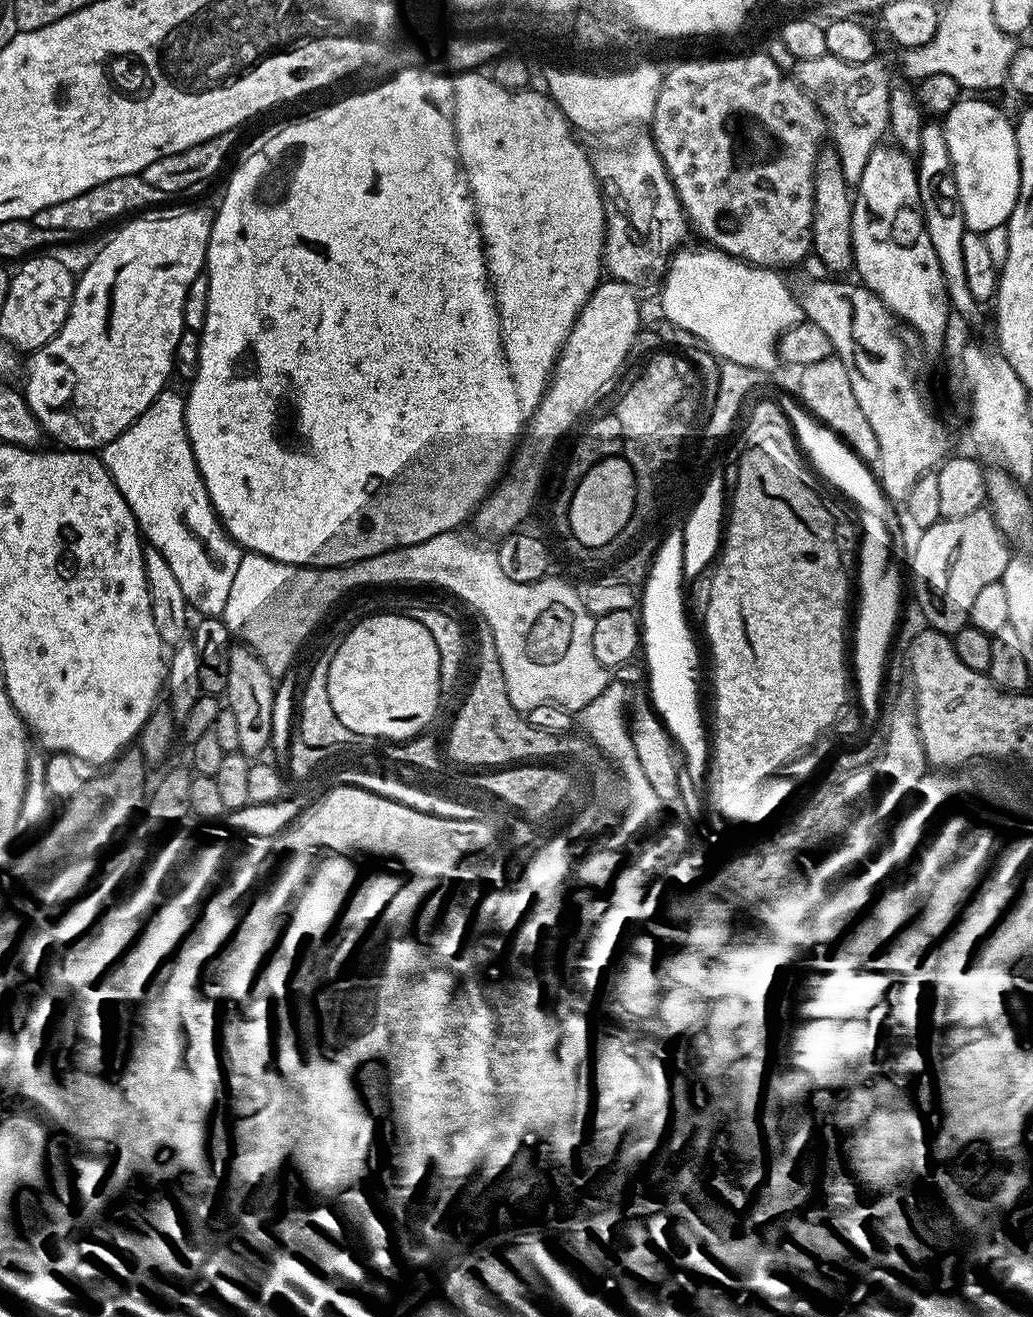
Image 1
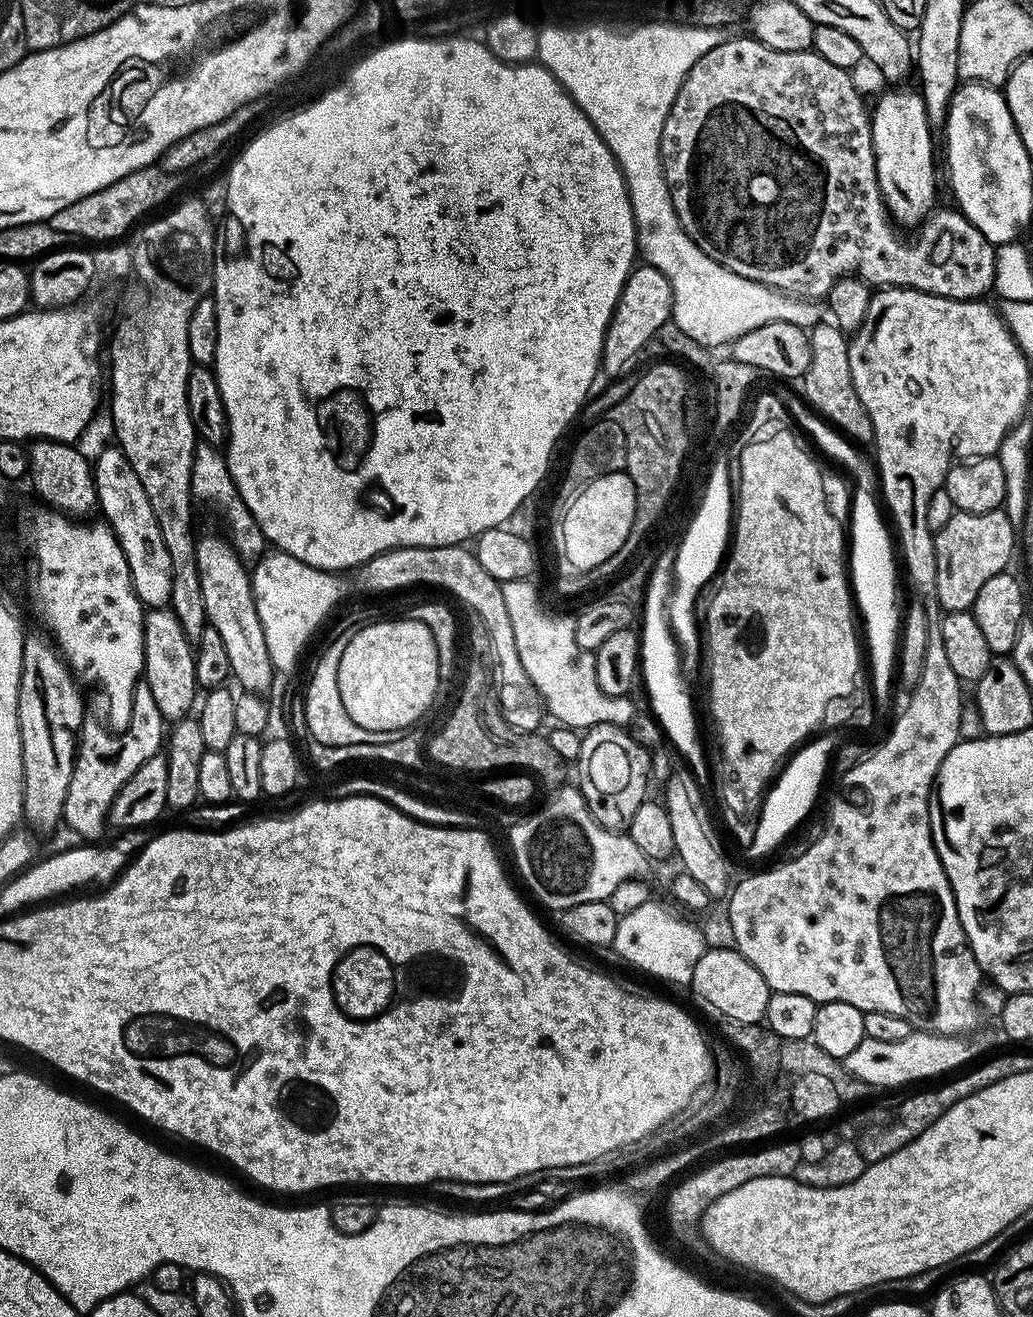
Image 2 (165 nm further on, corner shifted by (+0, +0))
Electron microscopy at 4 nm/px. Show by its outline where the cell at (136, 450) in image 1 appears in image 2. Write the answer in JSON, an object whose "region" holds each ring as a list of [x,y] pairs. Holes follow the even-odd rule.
{"region":[[[197,443],[196,457],[192,467],[192,499],[204,504],[209,504],[218,515],[224,519],[224,524],[228,527],[226,531],[227,539],[233,548],[240,555],[240,559],[245,562],[255,562],[264,555],[266,551],[266,541],[258,522],[246,510],[246,502],[238,494],[238,486],[234,486],[234,478],[230,478],[230,470],[225,453],[215,444]]]}

